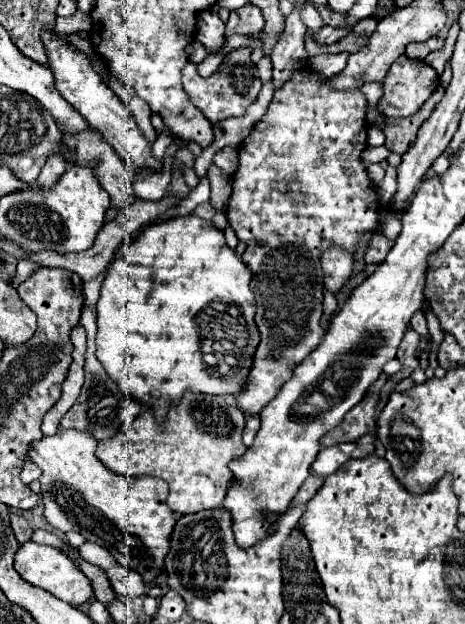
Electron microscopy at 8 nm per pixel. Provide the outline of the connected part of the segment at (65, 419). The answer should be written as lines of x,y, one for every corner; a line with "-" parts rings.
84,306
80,322
86,328
86,334
88,334
88,350
86,350
86,364
84,364
86,380
84,380
84,386
82,386
82,392
80,392
76,404
62,416
60,428
74,428
74,430
88,432
100,442
100,440
112,438
116,434
116,430
120,430
120,426
132,422
142,412
142,406
136,400
132,400
130,396
120,394
120,388
116,386
116,382
110,380
110,376
104,372
100,360
94,356
94,352
96,352
96,346
94,346
96,318
94,318
94,312
92,312
90,306

